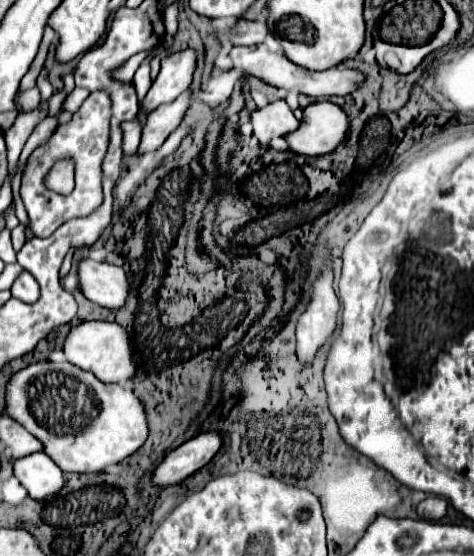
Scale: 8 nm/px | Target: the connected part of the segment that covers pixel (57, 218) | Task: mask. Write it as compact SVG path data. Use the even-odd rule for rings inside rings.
M101 90L89 94L83 106L73 114L75 118L71 118L67 124L59 124L51 138L45 144L37 146L27 158L21 180L21 200L29 216L29 228L35 236L47 238L65 220L71 220L73 216L87 216L89 212L93 212L93 208L97 208L97 204L101 204L101 162L109 144L109 114L109 96ZM63 156L75 158L75 190L69 196L55 194L43 186L43 176L57 162L57 158Z

